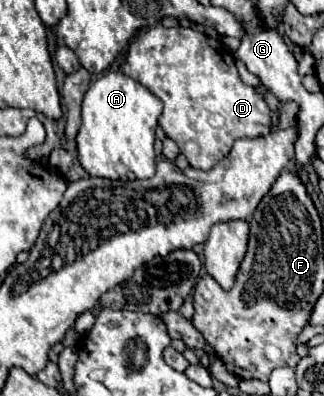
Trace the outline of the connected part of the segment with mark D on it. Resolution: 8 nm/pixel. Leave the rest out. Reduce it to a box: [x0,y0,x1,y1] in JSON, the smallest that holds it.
[123,25,271,171]

